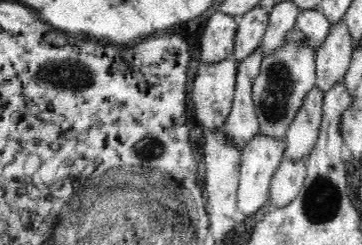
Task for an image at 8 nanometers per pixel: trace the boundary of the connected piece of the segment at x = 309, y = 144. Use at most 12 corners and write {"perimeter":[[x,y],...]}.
{"perimeter":[[315,86],[286,133],[284,154],[307,160],[315,148],[324,94]]}

